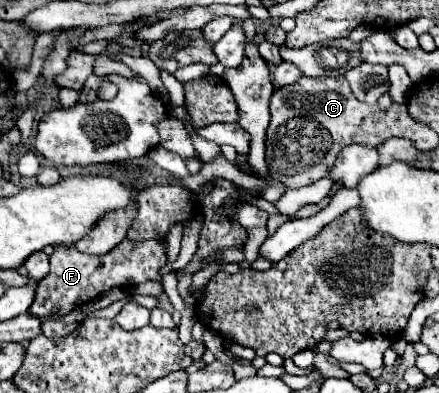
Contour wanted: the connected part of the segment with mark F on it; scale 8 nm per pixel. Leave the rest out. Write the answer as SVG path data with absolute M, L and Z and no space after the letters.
M124 240L120 246L116 246L112 252L104 256L88 256L78 252L74 246L54 248L54 254L50 256L50 274L40 282L40 288L36 290L30 314L44 318L54 314L58 306L60 314L68 314L72 308L96 300L102 292L114 286L128 288L142 284L146 280L160 280L158 270L164 264L166 264L166 250L164 244L156 240L146 240L144 244L128 244L128 240Z

